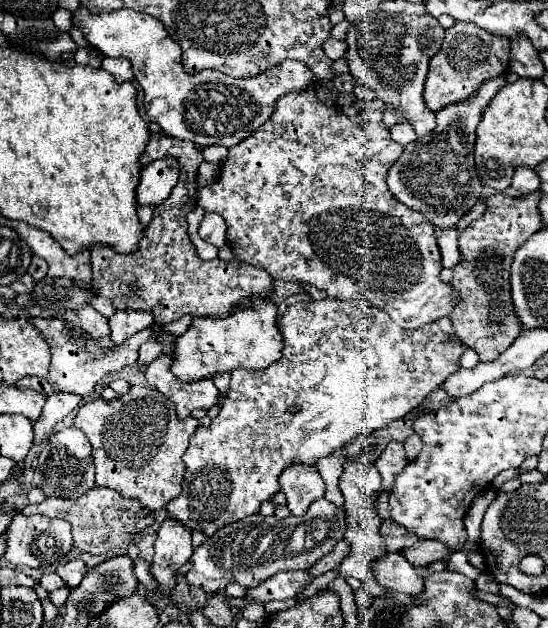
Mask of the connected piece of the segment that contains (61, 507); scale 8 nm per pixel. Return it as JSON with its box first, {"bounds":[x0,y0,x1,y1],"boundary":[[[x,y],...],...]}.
{"bounds":[23,486,155,554],"boundary":[[[95,486],[87,494],[83,494],[79,498],[71,498],[71,500],[45,498],[41,504],[27,506],[23,510],[23,514],[27,514],[27,516],[29,514],[43,514],[43,516],[63,518],[63,520],[71,522],[75,546],[81,552],[89,552],[89,554],[105,554],[107,550],[119,548],[125,542],[133,542],[155,520],[153,512],[149,508],[145,508],[139,500],[123,498],[117,490],[101,488],[101,486]]]}

